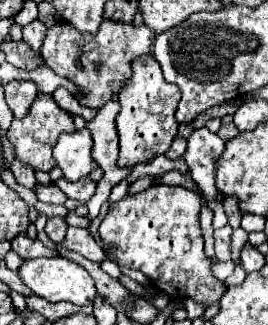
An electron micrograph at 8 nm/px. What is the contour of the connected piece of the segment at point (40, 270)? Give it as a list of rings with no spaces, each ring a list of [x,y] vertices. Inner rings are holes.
[[[39,257],[39,259],[31,259],[25,261],[23,267],[19,269],[19,275],[23,279],[23,283],[39,297],[47,299],[47,301],[69,301],[75,303],[79,307],[83,305],[91,305],[97,297],[97,289],[95,289],[95,281],[93,277],[87,273],[87,269],[75,261],[69,261],[65,257]]]

